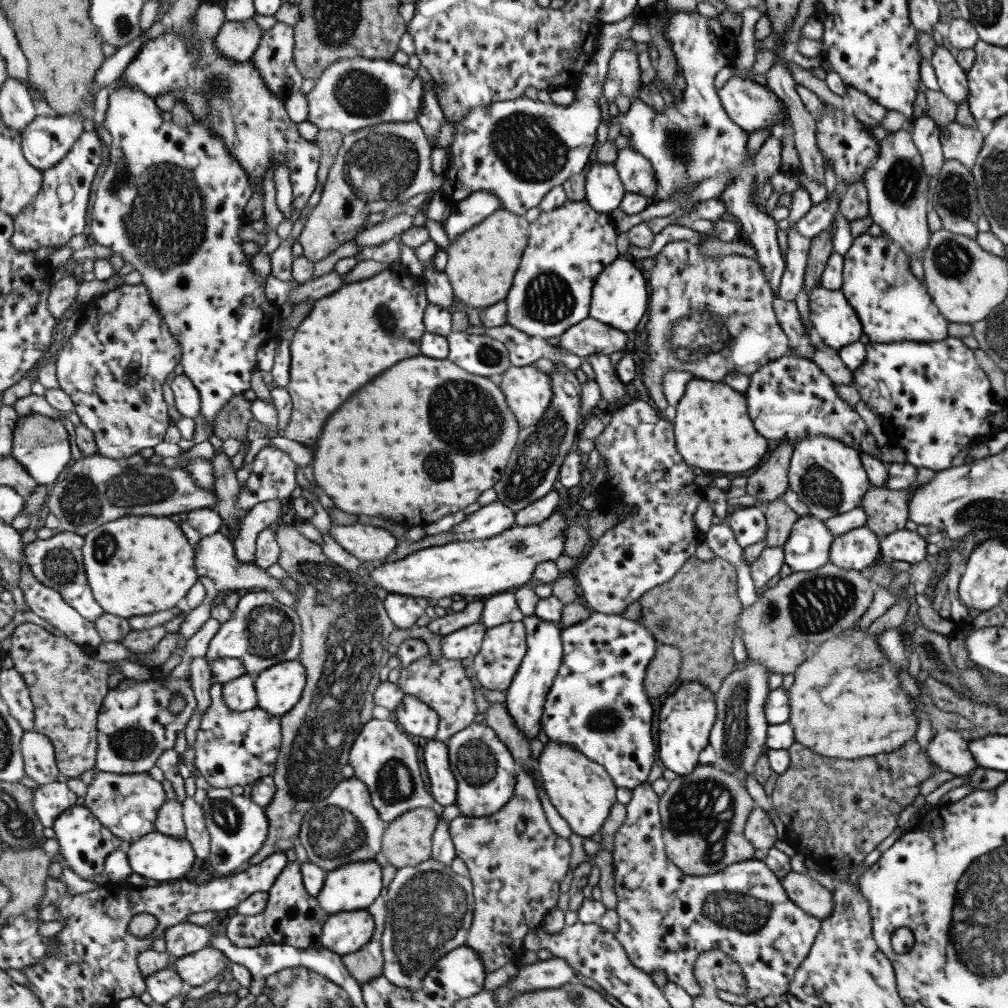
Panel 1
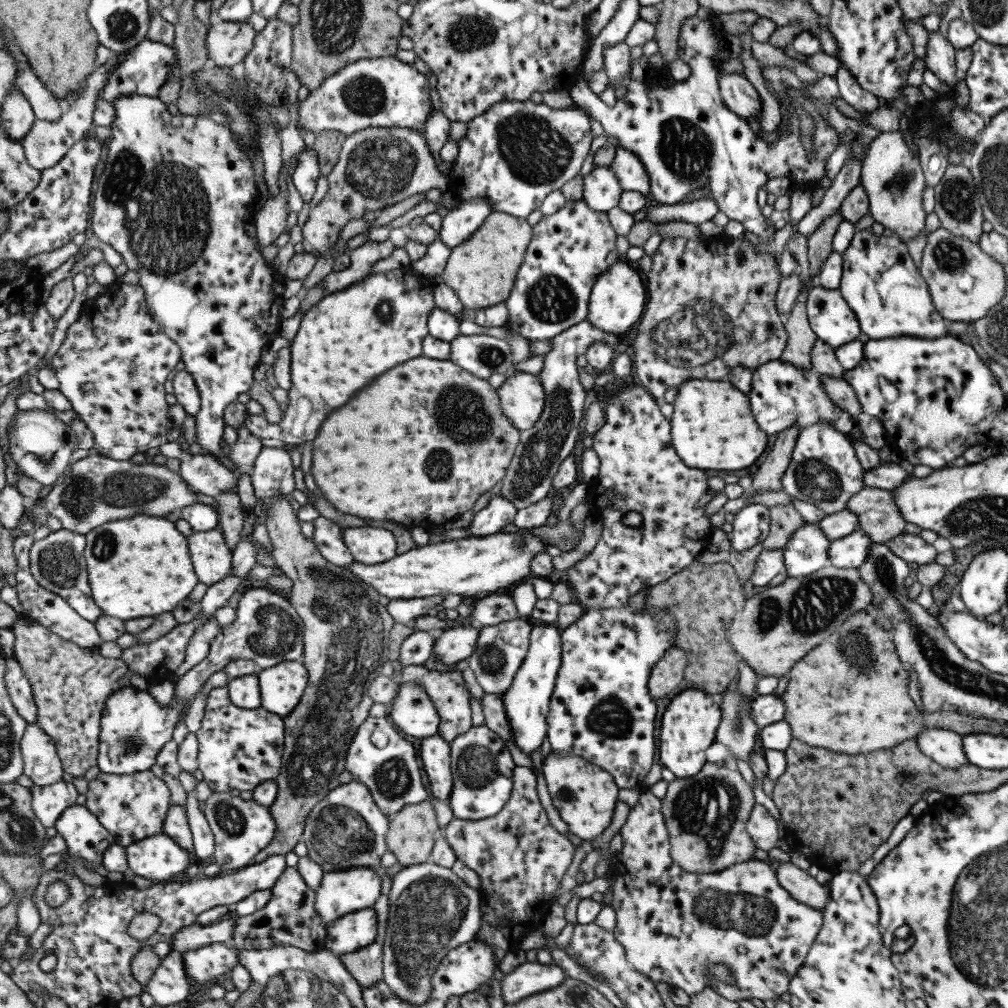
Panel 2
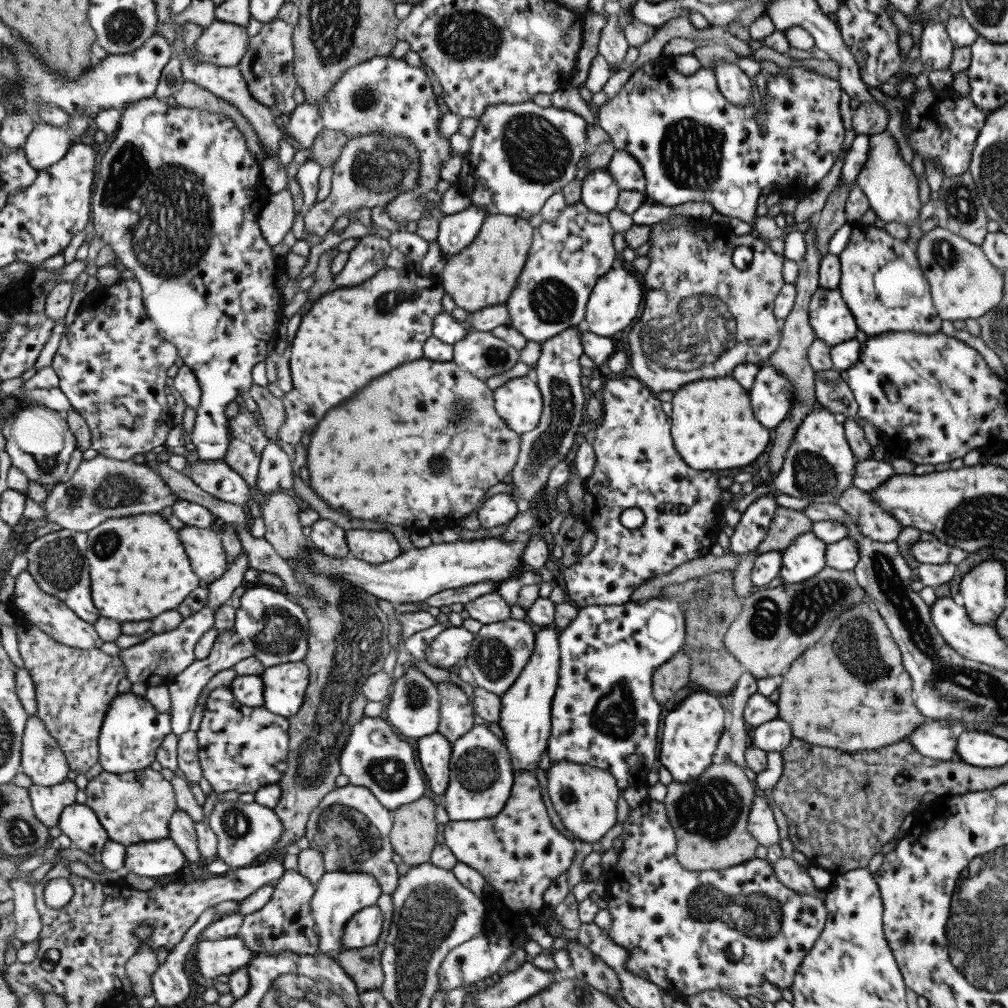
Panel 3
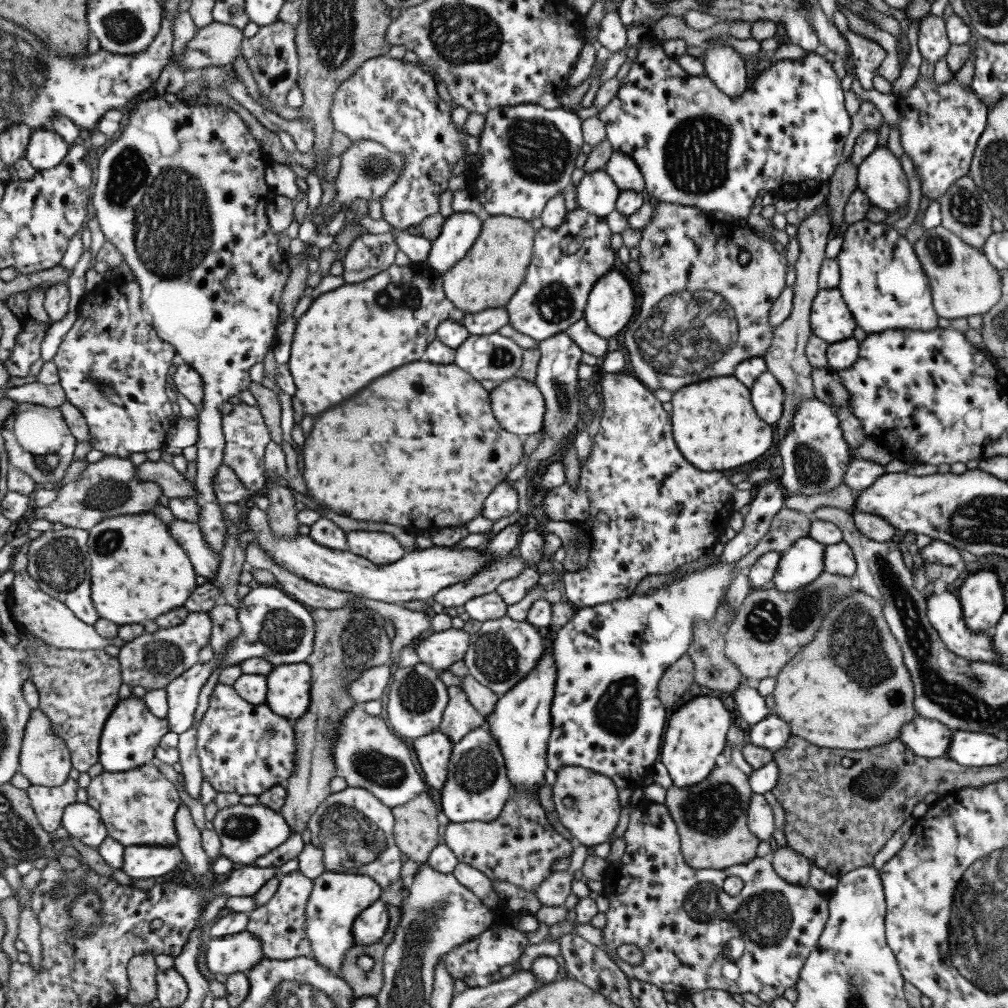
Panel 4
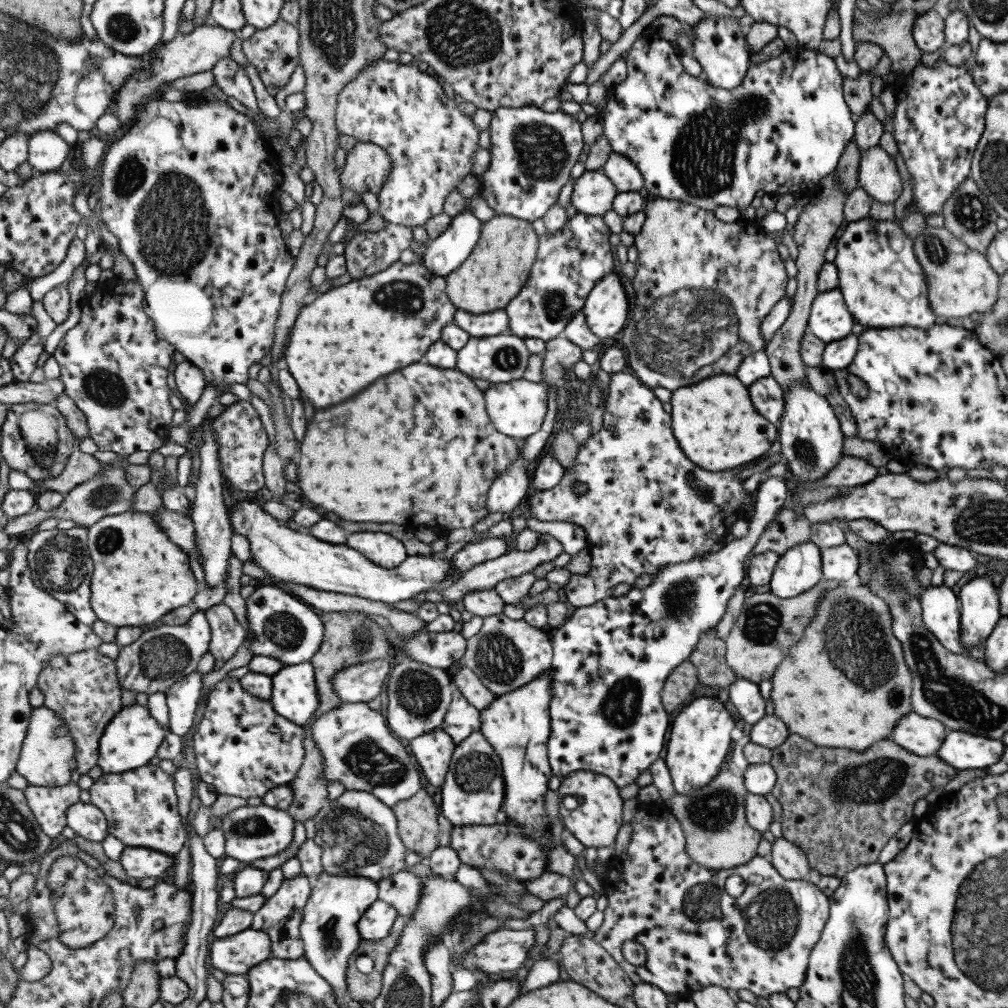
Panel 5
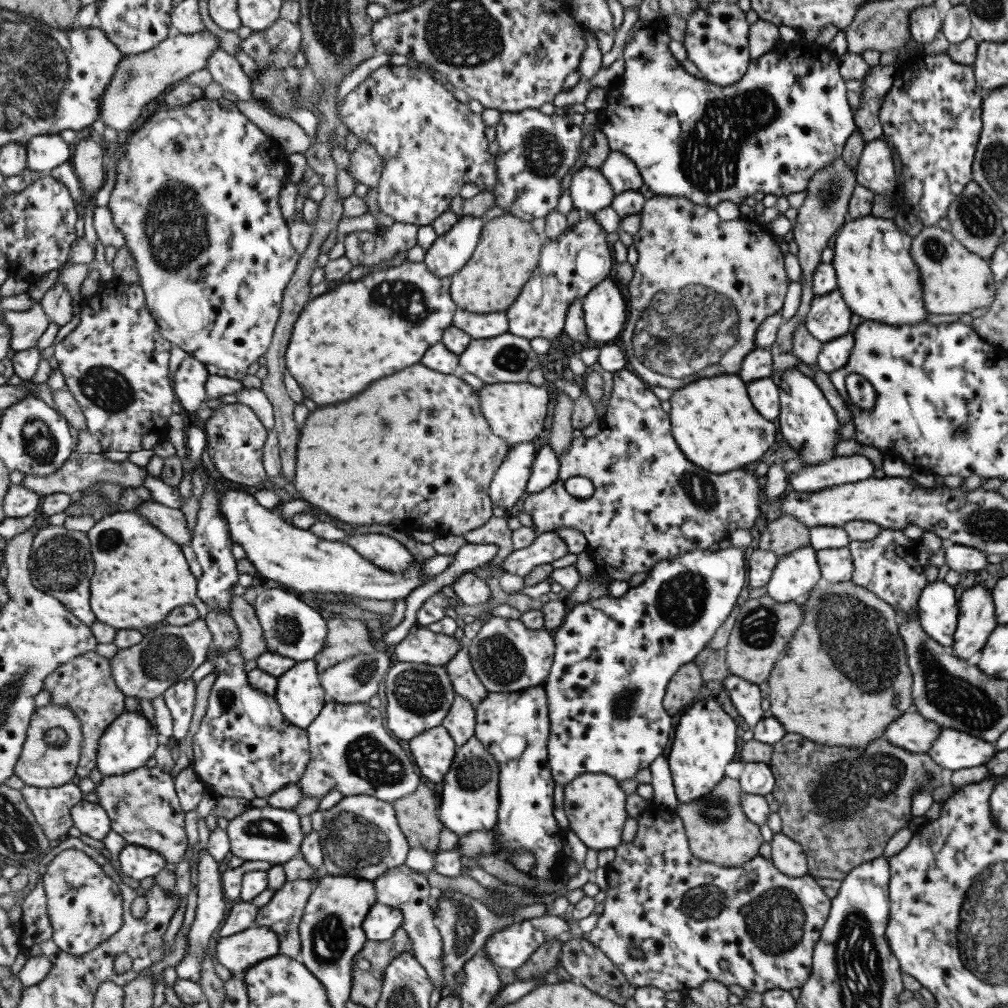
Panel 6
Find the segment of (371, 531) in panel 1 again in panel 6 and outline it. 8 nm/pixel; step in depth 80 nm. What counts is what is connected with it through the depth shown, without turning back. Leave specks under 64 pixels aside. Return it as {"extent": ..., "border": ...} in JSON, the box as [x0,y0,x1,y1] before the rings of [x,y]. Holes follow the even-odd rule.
{"extent":[347,534,415,573],"border":[[[355,534],[347,542],[373,564],[392,573],[405,573],[415,561],[413,554],[396,538],[386,534]]]}

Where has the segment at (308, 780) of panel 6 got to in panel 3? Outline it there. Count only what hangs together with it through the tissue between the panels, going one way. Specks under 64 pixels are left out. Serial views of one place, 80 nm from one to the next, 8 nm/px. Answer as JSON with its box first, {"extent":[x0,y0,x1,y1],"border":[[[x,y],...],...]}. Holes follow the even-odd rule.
{"extent":[340,716,427,812],"border":[[[364,716],[354,725],[340,758],[342,774],[355,786],[369,787],[387,810],[395,812],[427,795],[427,784],[417,768],[415,750],[405,742],[387,718]]]}

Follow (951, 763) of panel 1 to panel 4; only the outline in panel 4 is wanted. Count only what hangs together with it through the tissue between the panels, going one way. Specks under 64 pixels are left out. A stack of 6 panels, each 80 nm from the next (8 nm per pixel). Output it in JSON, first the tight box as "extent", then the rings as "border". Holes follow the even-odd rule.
{"extent":[897,715,952,757],"border":[[[915,715],[901,727],[897,740],[918,757],[945,757],[952,735],[944,724]]]}

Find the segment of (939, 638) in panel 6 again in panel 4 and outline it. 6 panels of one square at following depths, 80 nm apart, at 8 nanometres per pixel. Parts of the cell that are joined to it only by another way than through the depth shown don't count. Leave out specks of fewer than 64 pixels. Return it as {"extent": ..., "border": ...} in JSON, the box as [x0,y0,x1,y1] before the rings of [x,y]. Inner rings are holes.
{"extent":[925,590,1001,666],"border":[[[947,590],[937,595],[931,593],[925,600],[925,614],[929,624],[937,631],[938,637],[947,650],[971,662],[977,661],[1001,666],[998,654],[992,645],[991,632],[974,633],[965,626],[958,597]]]}

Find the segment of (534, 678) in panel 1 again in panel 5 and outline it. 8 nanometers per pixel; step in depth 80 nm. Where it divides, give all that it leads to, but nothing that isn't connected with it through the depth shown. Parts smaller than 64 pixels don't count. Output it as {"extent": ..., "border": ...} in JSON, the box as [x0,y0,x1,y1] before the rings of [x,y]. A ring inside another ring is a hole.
{"extent":[481,669,558,850],"border":[[[553,669],[546,670],[544,673],[540,674],[540,677],[537,677],[535,680],[531,681],[529,684],[525,686],[521,686],[517,690],[508,692],[507,694],[498,695],[498,697],[489,705],[489,708],[486,708],[482,711],[482,724],[481,732],[488,738],[488,741],[496,748],[497,754],[500,754],[501,760],[504,763],[504,777],[506,782],[506,801],[504,805],[504,809],[502,810],[502,819],[507,822],[513,822],[513,824],[517,824],[519,828],[525,829],[525,836],[527,838],[533,838],[535,842],[539,842],[539,844],[543,844],[543,850],[551,850],[553,849],[553,844],[555,844],[555,839],[557,838],[558,831],[553,828],[551,825],[551,820],[547,818],[547,812],[545,812],[545,796],[547,794],[547,790],[549,790],[549,777],[554,774],[552,769],[552,763],[550,762],[550,756],[548,755],[548,742],[552,733],[552,714],[551,714],[551,706],[552,706],[552,698],[553,698],[553,690],[552,690],[552,678],[553,678]]]}

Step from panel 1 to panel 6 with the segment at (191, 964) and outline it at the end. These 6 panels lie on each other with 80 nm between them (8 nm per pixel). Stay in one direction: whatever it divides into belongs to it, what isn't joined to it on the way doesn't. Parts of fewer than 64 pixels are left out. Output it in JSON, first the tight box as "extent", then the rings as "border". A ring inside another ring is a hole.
{"extent":[216,926,280,975],"border":[[[253,926],[233,936],[219,937],[216,952],[216,960],[231,973],[244,975],[258,962],[280,954],[280,935],[268,926]]]}

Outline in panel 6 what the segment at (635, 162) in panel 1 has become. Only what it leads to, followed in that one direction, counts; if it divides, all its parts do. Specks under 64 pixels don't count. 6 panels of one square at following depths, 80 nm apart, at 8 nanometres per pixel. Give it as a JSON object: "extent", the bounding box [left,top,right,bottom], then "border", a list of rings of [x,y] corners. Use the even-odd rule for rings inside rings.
{"extent":[600,150,643,195],"border":[[[611,150],[609,158],[600,169],[609,179],[615,195],[627,190],[637,191],[643,184],[643,176],[636,163],[622,151]]]}

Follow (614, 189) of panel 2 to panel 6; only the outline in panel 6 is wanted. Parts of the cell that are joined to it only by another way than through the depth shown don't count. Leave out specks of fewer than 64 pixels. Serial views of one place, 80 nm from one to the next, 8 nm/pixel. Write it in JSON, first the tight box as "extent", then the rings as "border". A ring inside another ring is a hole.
{"extent":[571,165,615,214],"border":[[[585,165],[573,175],[571,182],[573,207],[581,214],[595,214],[607,208],[615,195],[601,169]]]}

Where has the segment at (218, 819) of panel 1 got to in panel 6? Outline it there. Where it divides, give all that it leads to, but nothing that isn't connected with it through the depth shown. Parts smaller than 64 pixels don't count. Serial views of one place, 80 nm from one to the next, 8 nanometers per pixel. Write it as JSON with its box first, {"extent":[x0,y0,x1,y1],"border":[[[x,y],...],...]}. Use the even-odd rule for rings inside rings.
{"extent":[226,805,306,865],"border":[[[270,805],[265,808],[249,807],[228,822],[226,832],[231,840],[231,853],[243,861],[266,860],[283,865],[304,853],[301,848],[306,836],[301,829],[301,816],[295,810],[282,810]]]}

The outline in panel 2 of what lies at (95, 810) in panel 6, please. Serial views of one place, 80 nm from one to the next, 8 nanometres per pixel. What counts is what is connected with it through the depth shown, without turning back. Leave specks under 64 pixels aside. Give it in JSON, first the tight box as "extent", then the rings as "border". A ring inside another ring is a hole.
{"extent":[54,805,116,864],"border":[[[85,805],[70,807],[64,812],[63,817],[57,822],[54,827],[58,831],[58,835],[64,838],[69,853],[74,858],[72,860],[84,860],[88,864],[102,864],[104,857],[111,846],[116,844],[116,839],[105,826],[101,825],[97,816],[89,811]]]}

